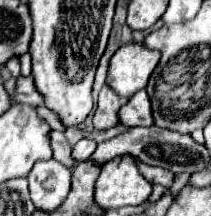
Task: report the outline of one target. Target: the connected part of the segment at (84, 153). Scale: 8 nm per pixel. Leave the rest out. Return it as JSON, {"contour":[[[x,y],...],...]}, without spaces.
{"contour":[[[81,139],[75,147],[73,147],[73,157],[77,161],[85,161],[93,151],[97,149],[97,143],[93,139]]]}

